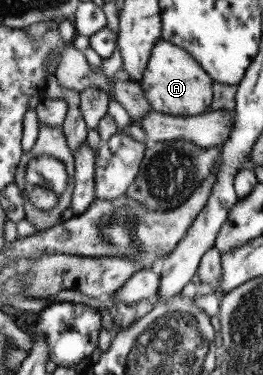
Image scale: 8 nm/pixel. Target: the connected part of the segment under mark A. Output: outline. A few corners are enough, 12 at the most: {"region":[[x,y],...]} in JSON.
{"region":[[163,39],[138,83],[152,111],[194,116],[213,81]]}

